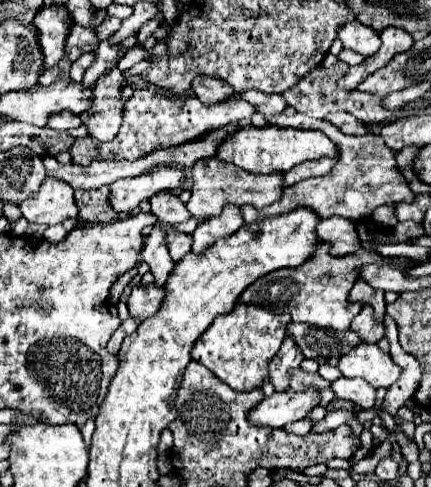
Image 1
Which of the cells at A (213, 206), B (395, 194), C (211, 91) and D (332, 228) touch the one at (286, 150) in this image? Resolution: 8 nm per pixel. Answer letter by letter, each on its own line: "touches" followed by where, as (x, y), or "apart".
A: touches (245, 169)
B: touches (305, 129)
C: apart
D: apart

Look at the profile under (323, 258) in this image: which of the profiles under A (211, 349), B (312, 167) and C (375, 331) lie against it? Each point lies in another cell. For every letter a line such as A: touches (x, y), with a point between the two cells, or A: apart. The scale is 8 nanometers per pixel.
A: touches (261, 306)
B: apart
C: touches (355, 317)

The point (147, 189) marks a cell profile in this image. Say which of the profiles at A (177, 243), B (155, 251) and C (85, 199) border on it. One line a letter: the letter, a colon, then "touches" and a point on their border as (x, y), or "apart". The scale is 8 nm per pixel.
A: apart
B: apart
C: touches (109, 203)

